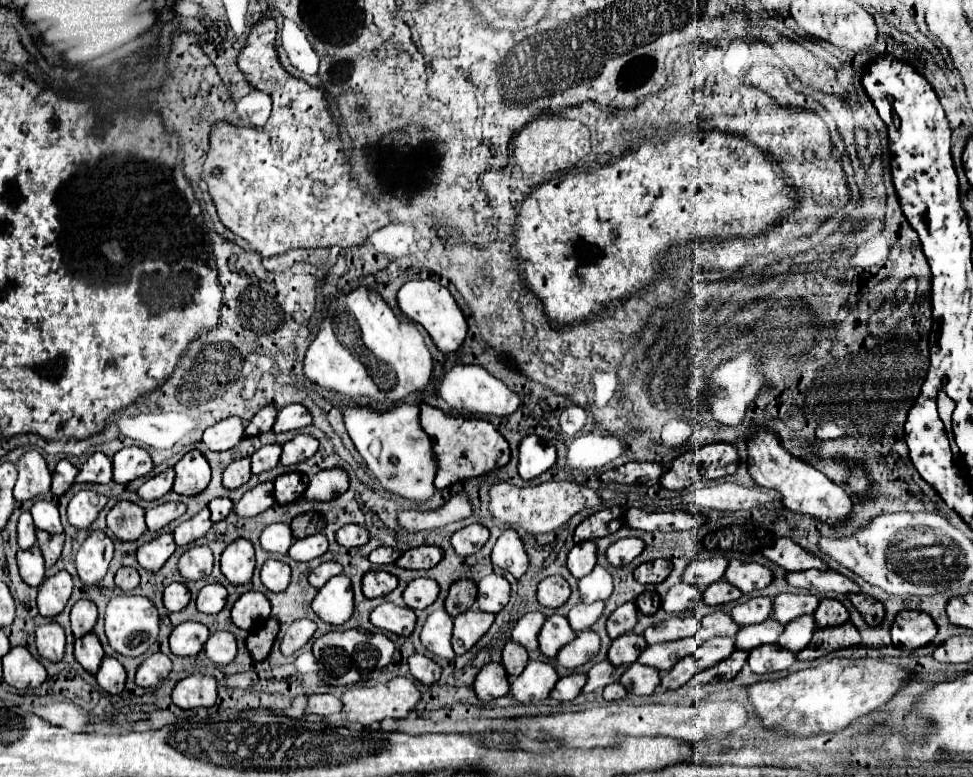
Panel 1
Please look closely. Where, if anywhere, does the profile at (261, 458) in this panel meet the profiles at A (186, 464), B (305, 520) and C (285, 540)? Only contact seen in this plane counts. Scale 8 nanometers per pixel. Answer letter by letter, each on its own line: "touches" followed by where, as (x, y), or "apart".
A: apart
B: apart
C: apart

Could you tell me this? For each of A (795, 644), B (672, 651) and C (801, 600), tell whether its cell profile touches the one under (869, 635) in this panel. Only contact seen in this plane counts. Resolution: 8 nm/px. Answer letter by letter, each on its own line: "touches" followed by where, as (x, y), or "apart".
A: apart
B: apart
C: apart

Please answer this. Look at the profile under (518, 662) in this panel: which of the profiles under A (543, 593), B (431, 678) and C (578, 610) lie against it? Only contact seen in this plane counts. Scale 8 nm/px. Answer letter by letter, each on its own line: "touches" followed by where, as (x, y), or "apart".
A: apart
B: apart
C: apart

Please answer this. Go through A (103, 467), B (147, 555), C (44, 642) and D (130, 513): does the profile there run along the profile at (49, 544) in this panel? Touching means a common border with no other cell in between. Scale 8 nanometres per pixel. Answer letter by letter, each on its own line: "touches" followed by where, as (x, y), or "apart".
A: apart
B: apart
C: apart
D: apart

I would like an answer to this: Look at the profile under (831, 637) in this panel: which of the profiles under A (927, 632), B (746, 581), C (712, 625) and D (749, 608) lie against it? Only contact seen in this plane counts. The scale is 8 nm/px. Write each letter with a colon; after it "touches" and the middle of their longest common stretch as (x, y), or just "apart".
A: apart
B: apart
C: apart
D: apart

